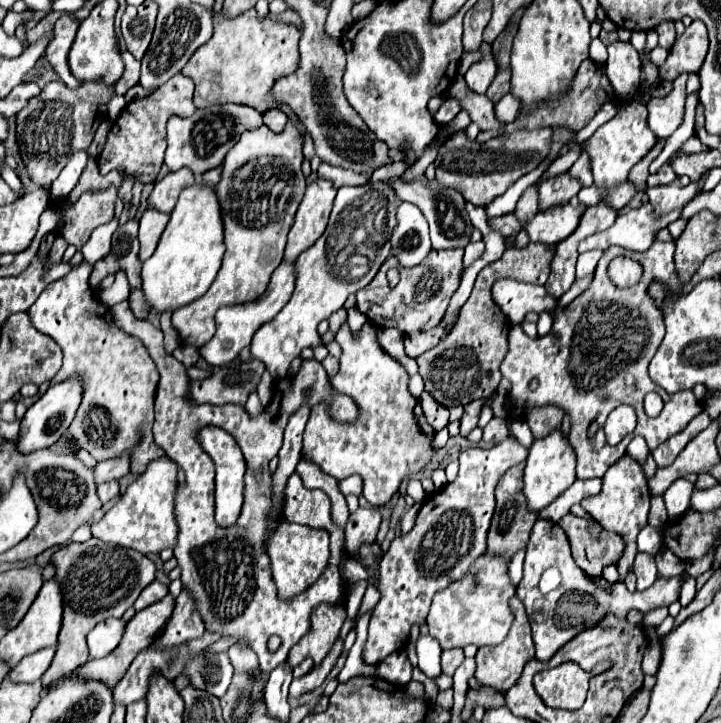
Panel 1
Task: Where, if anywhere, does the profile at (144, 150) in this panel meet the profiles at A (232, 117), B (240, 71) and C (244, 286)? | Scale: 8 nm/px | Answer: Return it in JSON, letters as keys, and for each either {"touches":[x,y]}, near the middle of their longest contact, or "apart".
{"A":{"touches":[166,126]},"B":{"touches":[194,87]},"C":"apart"}

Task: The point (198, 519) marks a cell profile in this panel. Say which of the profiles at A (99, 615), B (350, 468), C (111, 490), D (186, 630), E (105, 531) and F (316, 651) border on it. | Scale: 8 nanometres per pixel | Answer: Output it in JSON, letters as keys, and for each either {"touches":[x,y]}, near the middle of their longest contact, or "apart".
{"A":"apart","B":{"touches":[340,393]},"C":"apart","D":{"touches":[196,608]},"E":{"touches":[175,516]},"F":{"touches":[310,625]}}

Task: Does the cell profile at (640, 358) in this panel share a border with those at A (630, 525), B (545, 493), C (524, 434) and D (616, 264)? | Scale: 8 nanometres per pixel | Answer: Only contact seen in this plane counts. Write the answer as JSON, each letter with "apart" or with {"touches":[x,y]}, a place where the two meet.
{"A":{"touches":[612,464]},"B":{"touches":[574,455]},"C":{"touches":[516,418]},"D":{"touches":[629,258]}}

